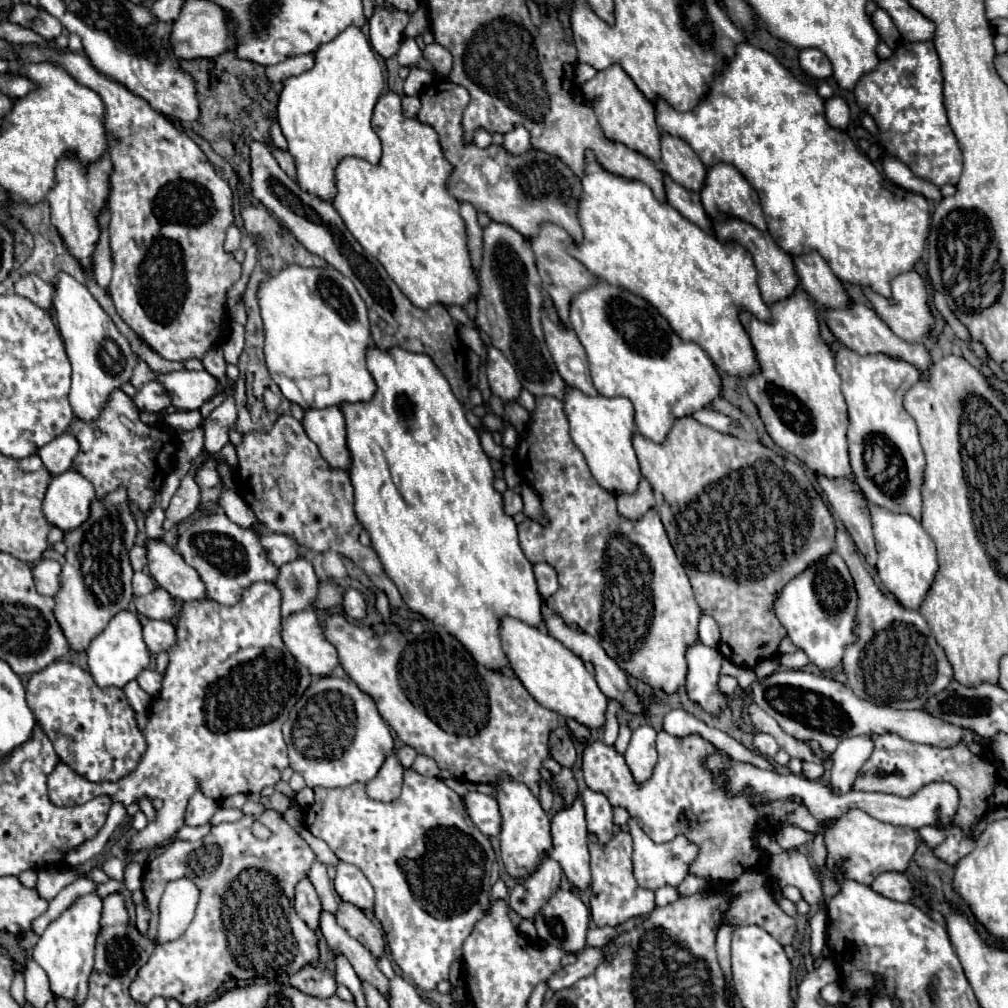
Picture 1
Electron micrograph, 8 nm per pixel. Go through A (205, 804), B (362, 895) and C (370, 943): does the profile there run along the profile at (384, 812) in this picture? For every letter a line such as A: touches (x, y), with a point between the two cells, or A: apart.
A: apart
B: touches (365, 877)
C: touches (382, 931)

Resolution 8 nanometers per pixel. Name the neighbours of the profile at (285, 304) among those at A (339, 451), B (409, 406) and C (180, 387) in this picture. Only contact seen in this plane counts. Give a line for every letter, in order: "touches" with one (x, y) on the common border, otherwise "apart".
A: touches (312, 407)
B: touches (371, 377)
C: apart

